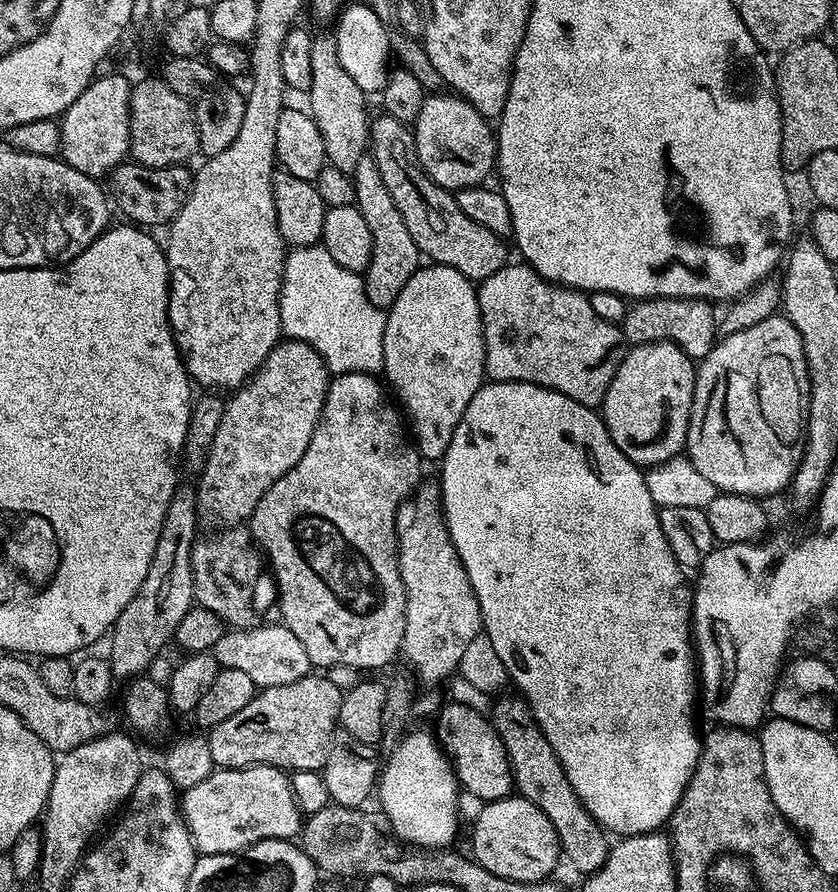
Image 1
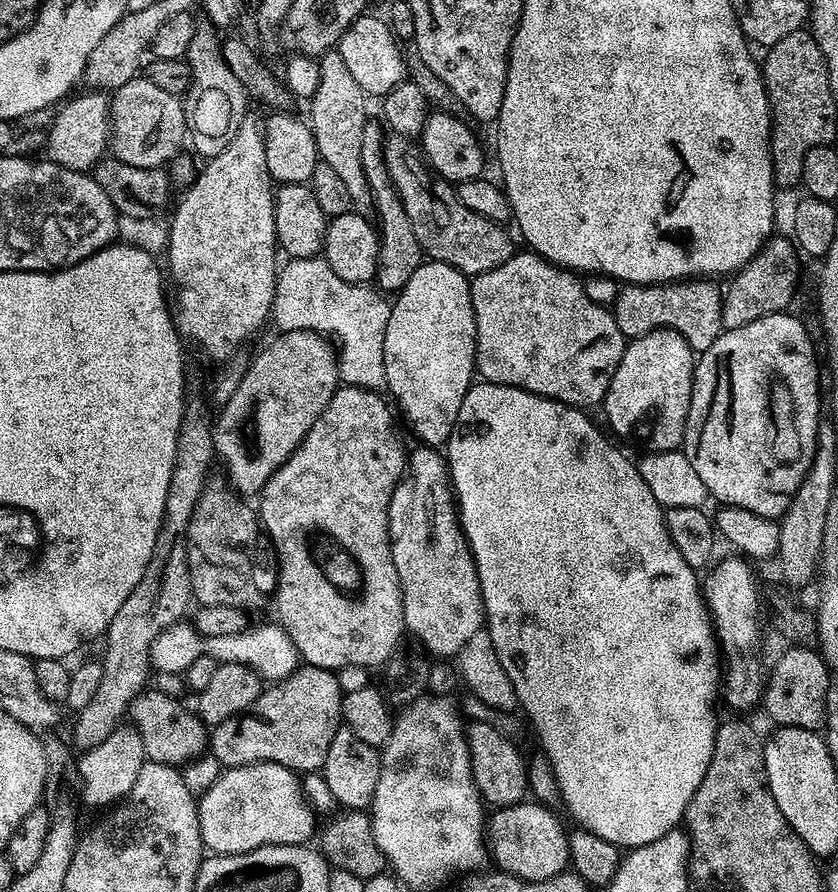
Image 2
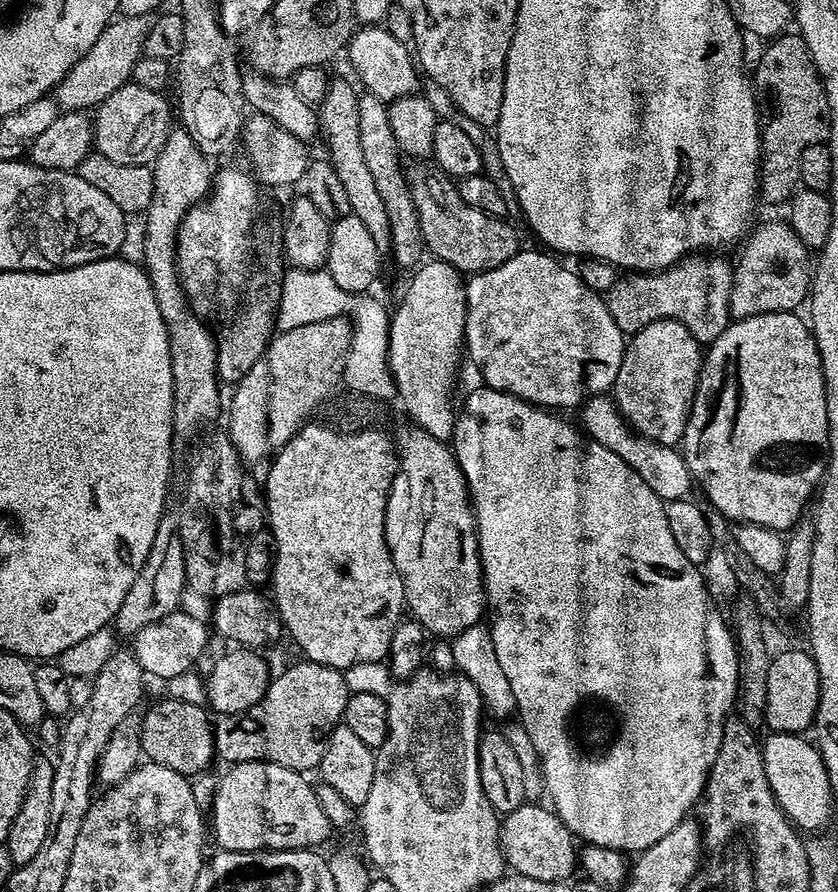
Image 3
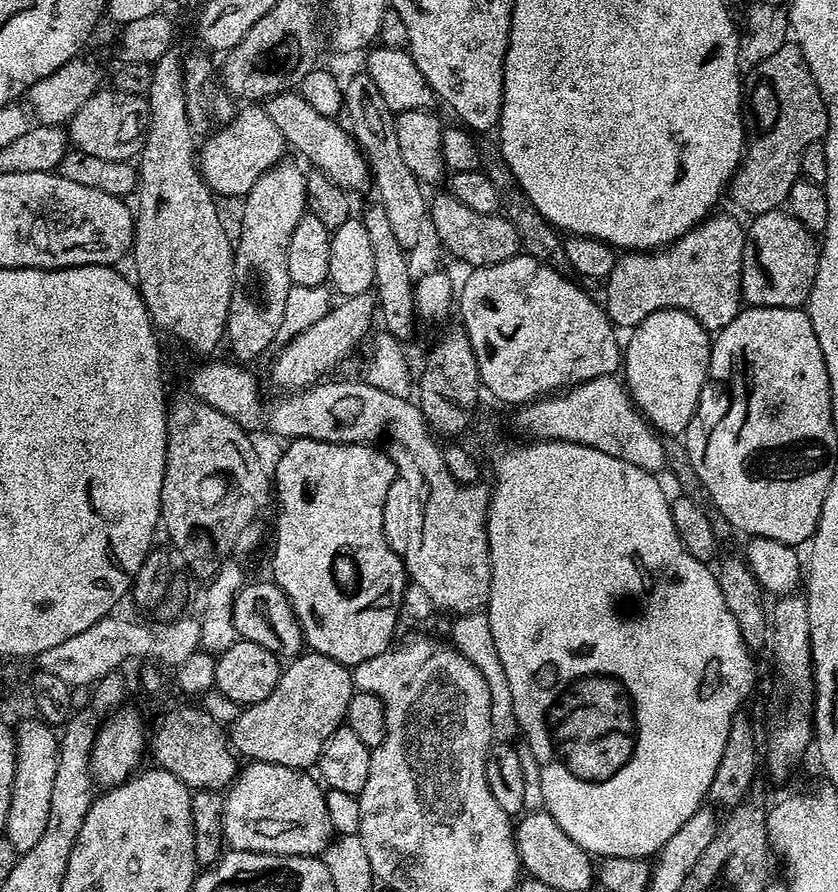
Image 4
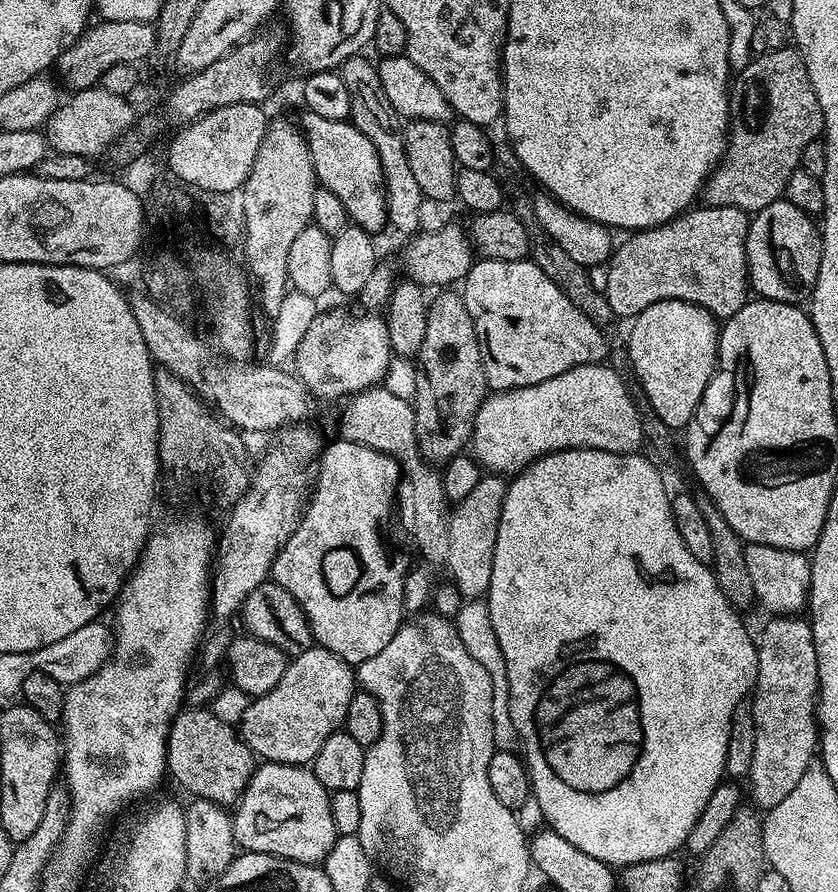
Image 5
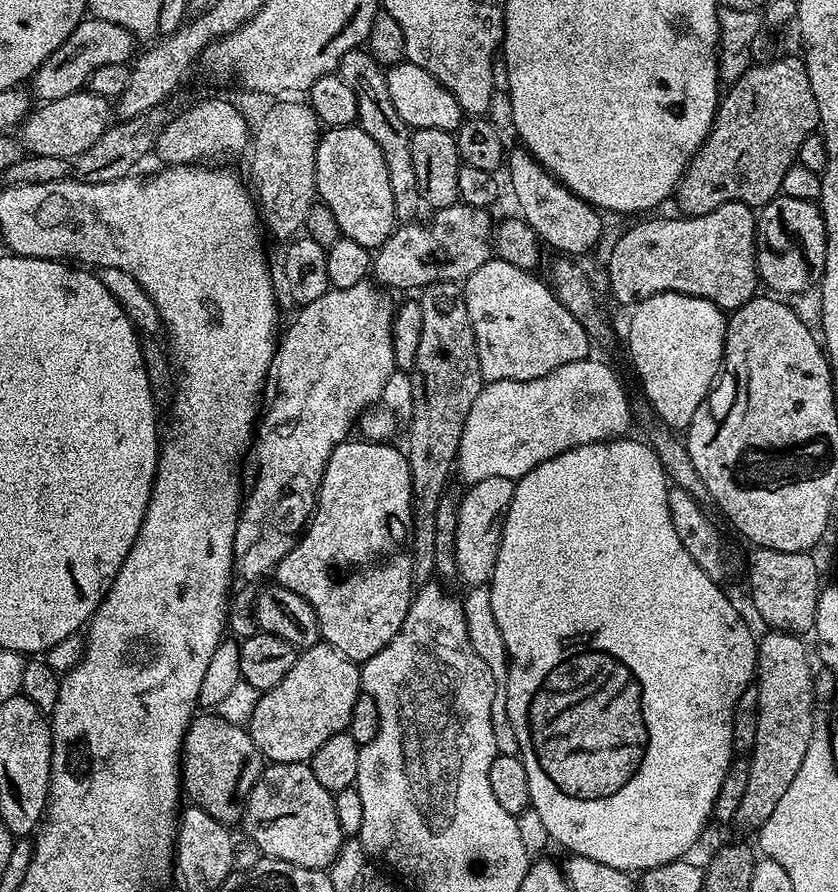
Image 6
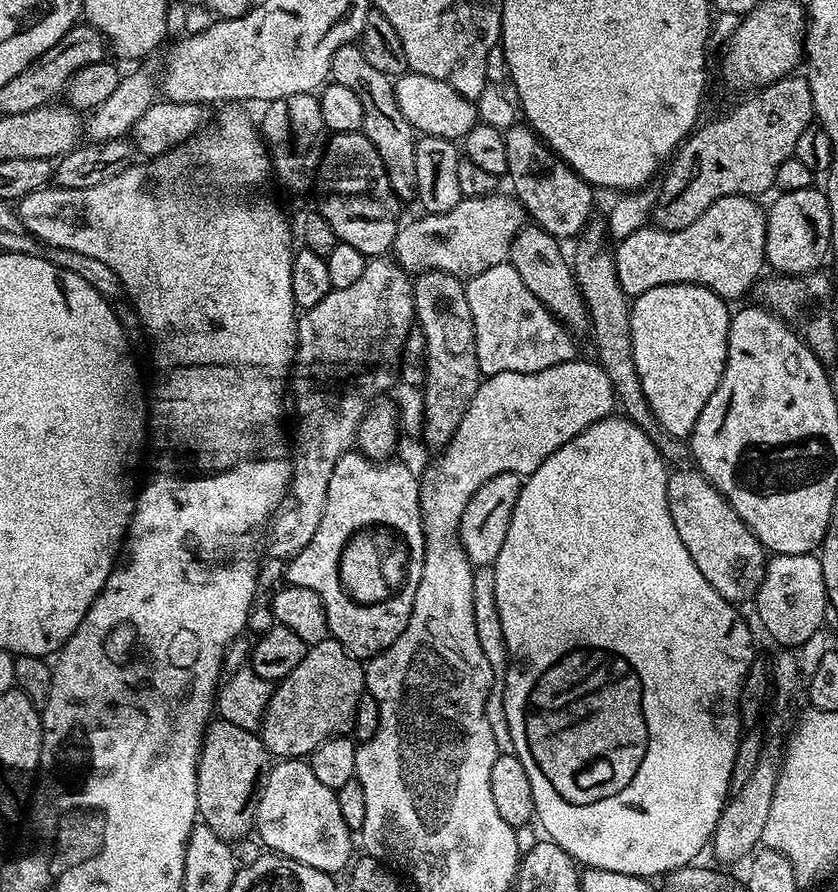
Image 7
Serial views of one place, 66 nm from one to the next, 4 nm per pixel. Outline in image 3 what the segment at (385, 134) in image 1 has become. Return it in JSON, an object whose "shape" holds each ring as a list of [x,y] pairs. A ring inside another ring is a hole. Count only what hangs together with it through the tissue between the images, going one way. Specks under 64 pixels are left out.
{"shape":[[[409,163],[406,168],[406,179],[410,198],[414,202],[414,210],[418,210],[418,226],[422,230],[424,247],[429,253],[432,252],[431,255],[435,259],[454,266],[457,273],[475,274],[494,270],[494,266],[502,266],[502,262],[506,262],[510,257],[521,251],[522,244],[516,237],[515,230],[507,224],[509,222],[507,219],[491,216],[482,210],[474,210],[474,206],[466,206],[466,202],[462,202],[462,198],[458,194],[456,184],[443,174],[432,176],[433,169],[431,167],[428,169],[424,164],[427,163]]]}

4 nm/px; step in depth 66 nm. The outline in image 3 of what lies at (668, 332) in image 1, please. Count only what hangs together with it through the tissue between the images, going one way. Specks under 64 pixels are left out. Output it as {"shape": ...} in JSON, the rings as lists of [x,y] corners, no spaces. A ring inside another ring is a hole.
{"shape":[[[693,254],[660,272],[625,275],[625,280],[624,277],[616,279],[614,286],[606,294],[610,318],[614,318],[614,322],[618,322],[618,330],[626,334],[642,331],[646,326],[650,326],[652,320],[677,320],[682,322],[682,326],[686,326],[686,330],[690,330],[690,334],[694,334],[701,346],[707,346],[728,329],[732,320],[730,290],[733,271],[733,261],[723,260],[720,254]]]}

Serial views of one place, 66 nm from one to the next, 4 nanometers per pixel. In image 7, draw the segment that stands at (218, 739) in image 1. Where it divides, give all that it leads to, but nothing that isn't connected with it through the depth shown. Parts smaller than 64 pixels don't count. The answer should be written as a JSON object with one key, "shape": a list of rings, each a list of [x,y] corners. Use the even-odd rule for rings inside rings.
{"shape":[[[327,639],[309,647],[285,680],[273,687],[258,735],[268,755],[280,760],[311,757],[313,750],[335,736],[348,736],[354,726],[358,698],[365,695],[366,668],[357,657],[338,643]]]}

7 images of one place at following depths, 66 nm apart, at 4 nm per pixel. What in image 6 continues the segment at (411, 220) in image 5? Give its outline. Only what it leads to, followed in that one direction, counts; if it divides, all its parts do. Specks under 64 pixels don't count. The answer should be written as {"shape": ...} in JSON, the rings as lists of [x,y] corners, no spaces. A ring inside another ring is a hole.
{"shape":[[[363,47],[342,54],[338,75],[350,90],[354,90],[354,98],[358,98],[358,125],[378,144],[382,157],[386,160],[389,171],[391,193],[394,196],[394,210],[397,221],[412,222],[417,219],[416,211],[422,208],[418,177],[414,174],[412,161],[412,134],[402,118],[398,118],[398,110],[394,110],[394,102],[390,102],[390,90],[386,86],[386,72],[382,65]]]}

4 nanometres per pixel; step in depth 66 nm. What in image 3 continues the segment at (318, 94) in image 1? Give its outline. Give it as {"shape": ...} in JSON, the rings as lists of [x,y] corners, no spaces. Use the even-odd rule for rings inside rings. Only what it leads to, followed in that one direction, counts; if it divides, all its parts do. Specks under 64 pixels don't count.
{"shape":[[[333,79],[328,85],[322,102],[318,105],[319,135],[328,147],[326,158],[334,166],[334,174],[338,174],[346,195],[350,198],[352,215],[358,217],[366,230],[374,238],[374,246],[378,246],[381,254],[387,253],[392,246],[390,238],[390,218],[386,215],[386,206],[378,194],[378,186],[374,186],[374,177],[366,166],[366,157],[362,155],[362,141],[358,138],[358,92],[355,92],[344,80]]]}

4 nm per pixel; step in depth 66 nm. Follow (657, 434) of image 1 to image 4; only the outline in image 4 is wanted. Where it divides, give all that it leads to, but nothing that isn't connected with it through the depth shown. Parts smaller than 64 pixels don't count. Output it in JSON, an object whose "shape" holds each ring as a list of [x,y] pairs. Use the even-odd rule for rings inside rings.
{"shape":[[[663,308],[631,329],[622,352],[622,380],[633,404],[657,433],[683,437],[696,413],[704,385],[710,379],[712,340],[690,314]]]}

